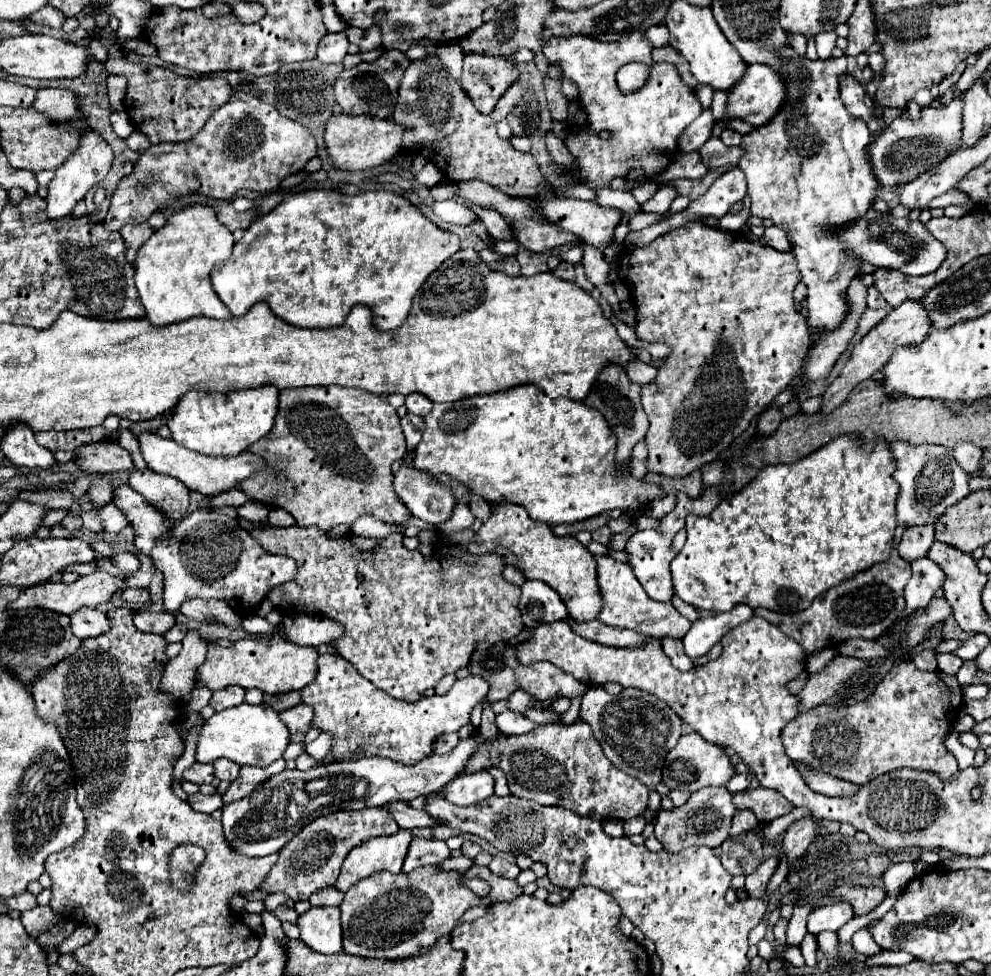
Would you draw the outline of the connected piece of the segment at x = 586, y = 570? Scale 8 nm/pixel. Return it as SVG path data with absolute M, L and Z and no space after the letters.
M506 503L494 505L492 517L478 529L478 533L466 545L466 551L472 555L494 551L504 559L506 565L518 567L526 579L540 579L548 583L562 597L568 615L578 623L596 619L604 607L596 579L596 559L592 553L588 553L588 549L582 547L574 537L556 537L546 523L532 521L524 507L512 505L512 509L506 509Z

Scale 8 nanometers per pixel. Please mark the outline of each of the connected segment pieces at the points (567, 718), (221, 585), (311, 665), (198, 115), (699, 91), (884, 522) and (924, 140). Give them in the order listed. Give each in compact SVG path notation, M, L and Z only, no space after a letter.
M575 697L574 701L571 701L570 708L563 713L556 722L561 722L562 724L569 725L575 722L579 717L581 705L581 697Z
M120 483L114 489L114 499L124 515L128 517L130 525L136 531L136 547L154 559L156 569L164 573L164 607L172 613L178 611L180 605L188 599L224 599L230 605L236 607L238 613L248 613L250 609L256 609L262 599L268 595L268 591L280 583L286 583L294 579L296 575L296 563L294 559L286 555L270 555L268 551L262 551L258 547L258 541L240 527L238 519L234 515L228 515L224 511L214 511L214 509L196 509L188 517L180 519L178 523L170 523L160 511L154 511L154 507L146 505L142 495L138 495L128 483Z
M278 633L264 635L260 639L242 639L234 647L218 647L208 641L208 653L204 665L198 669L196 683L204 683L210 691L224 689L228 685L240 685L244 689L260 689L268 695L300 691L314 681L318 671L318 651L314 647L298 647L288 643Z
M106 45L106 49L106 69L128 79L124 109L134 129L142 131L150 139L150 143L192 139L204 127L212 111L222 107L232 95L230 83L222 77L180 77L164 67L150 67L126 61L124 53L118 51L118 45Z
M698 85L694 93L696 93L698 101L702 103L702 107L704 107L704 109L708 109L708 107L710 107L710 103L712 103L712 95L714 95L714 91L712 91L708 85Z
M840 435L838 439L830 441L828 445L820 447L818 451L814 451L812 455L792 463L792 465L768 465L760 471L760 475L756 475L756 479L746 485L740 493L734 493L726 499L720 501L720 505L710 513L710 519L704 517L696 517L690 515L686 517L686 531L688 531L688 539L684 549L678 553L678 557L670 563L672 569L672 583L674 583L674 591L676 595L698 607L704 611L714 611L714 613L722 613L722 611L730 611L734 605L744 603L750 605L752 609L756 607L766 607L778 613L796 613L796 611L804 611L806 607L812 605L814 597L826 593L830 587L840 585L842 581L852 579L856 573L866 571L868 567L882 563L890 557L892 551L892 543L894 543L894 531L896 531L896 523L894 523L894 507L896 507L896 499L900 493L900 485L892 479L892 473L896 469L892 451L886 443L882 443L882 439L876 443L874 451L866 451L862 441L854 435Z
M954 97L946 107L926 107L922 109L922 119L918 121L896 117L882 135L874 137L874 143L870 145L870 159L874 175L878 173L878 181L882 183L882 187L898 187L912 181L934 163L946 159L952 145L960 145L962 103L964 97Z

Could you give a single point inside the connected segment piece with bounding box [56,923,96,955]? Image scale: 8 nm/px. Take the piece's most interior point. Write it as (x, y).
(84, 934)

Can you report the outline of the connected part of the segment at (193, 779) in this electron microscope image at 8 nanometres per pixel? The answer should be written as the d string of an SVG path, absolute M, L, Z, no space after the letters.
M194 763L190 769L184 771L184 779L196 785L202 783L212 783L214 781L214 767L212 765L202 765L202 763Z

